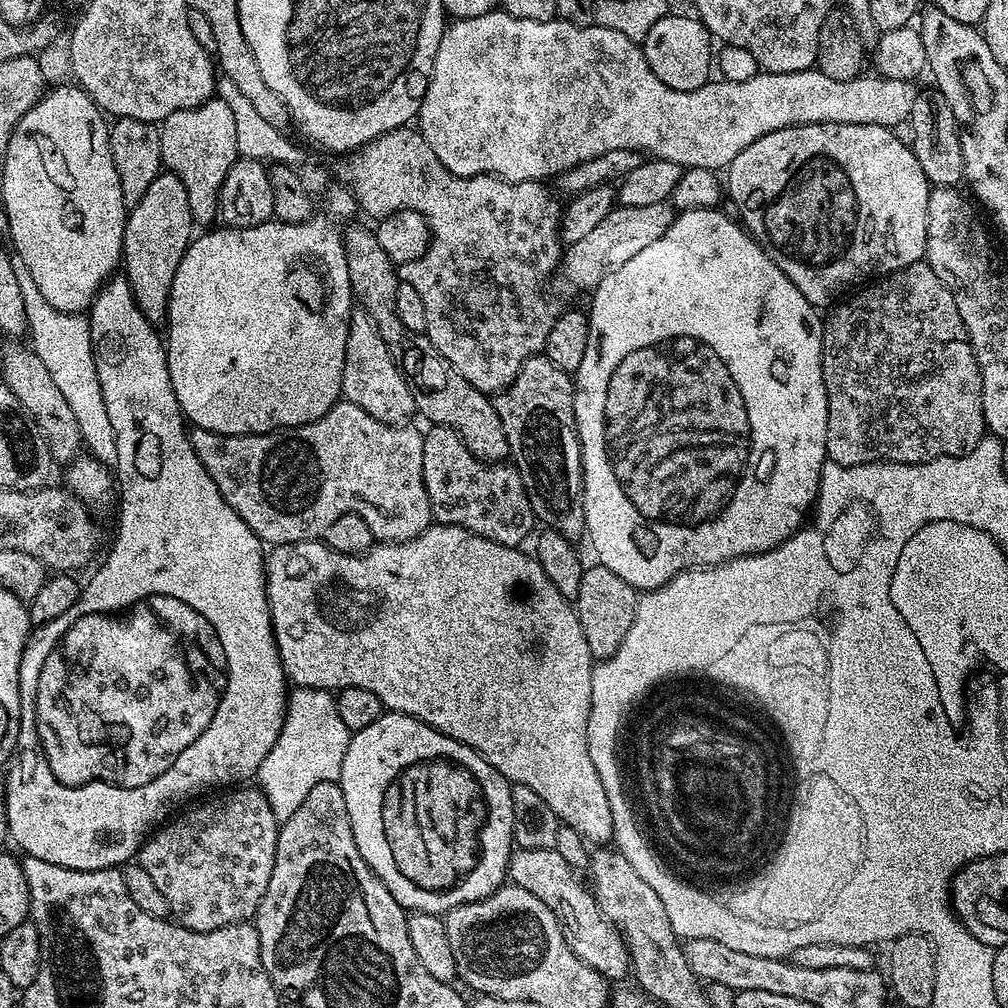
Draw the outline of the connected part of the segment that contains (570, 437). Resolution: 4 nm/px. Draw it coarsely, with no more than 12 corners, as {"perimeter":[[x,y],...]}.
{"perimeter":[[541,354],[494,403],[541,525],[585,535],[576,385]]}

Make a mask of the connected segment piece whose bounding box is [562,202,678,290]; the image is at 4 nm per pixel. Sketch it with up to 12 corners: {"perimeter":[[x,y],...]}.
{"perimeter":[[668,202],[613,206],[562,254],[572,288],[594,290],[677,218]]}

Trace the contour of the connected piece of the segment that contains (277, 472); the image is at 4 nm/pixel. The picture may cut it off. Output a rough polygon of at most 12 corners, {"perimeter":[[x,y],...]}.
{"perimeter":[[341,399],[297,428],[193,427],[265,545],[347,512],[377,541],[434,523],[424,432]]}

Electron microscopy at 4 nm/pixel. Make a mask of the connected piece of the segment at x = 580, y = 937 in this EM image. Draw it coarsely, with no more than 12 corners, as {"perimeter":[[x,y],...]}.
{"perimeter":[[556,847],[521,848],[515,887],[560,919],[570,950],[609,982],[628,947]]}

